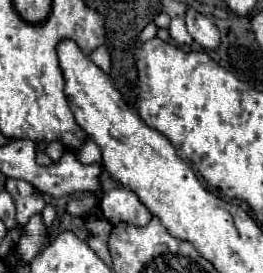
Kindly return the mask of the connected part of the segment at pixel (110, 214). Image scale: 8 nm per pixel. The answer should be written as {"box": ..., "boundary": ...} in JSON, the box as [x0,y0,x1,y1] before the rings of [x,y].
{"box":[101,188,151,226],"boundary":[[[113,188],[103,194],[101,210],[109,222],[135,222],[137,226],[145,226],[151,220],[151,212],[141,204],[139,196],[129,188]]]}

